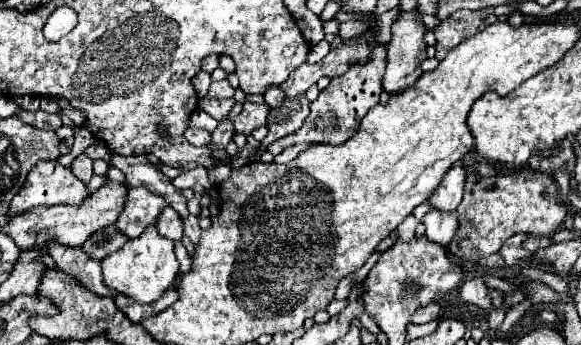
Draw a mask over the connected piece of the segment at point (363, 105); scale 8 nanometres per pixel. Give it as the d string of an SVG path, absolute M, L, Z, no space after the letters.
M374 45L368 57L368 63L356 63L356 67L348 67L344 75L338 75L336 79L332 79L330 85L324 91L320 91L318 99L310 103L310 113L304 119L304 125L296 133L270 143L268 151L272 155L278 155L286 147L296 143L340 145L346 139L350 139L358 131L358 125L366 115L366 111L370 111L378 101L378 79L384 75L384 63L386 63L386 47Z

